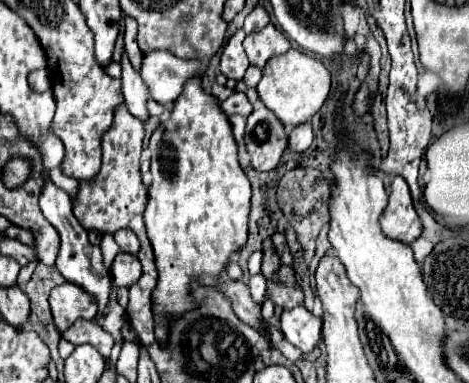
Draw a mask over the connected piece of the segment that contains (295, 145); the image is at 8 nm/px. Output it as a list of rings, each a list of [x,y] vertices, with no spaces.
[[[311,123],[297,125],[297,127],[289,133],[289,151],[293,151],[293,153],[303,153],[303,151],[309,149],[311,141],[313,141]]]

